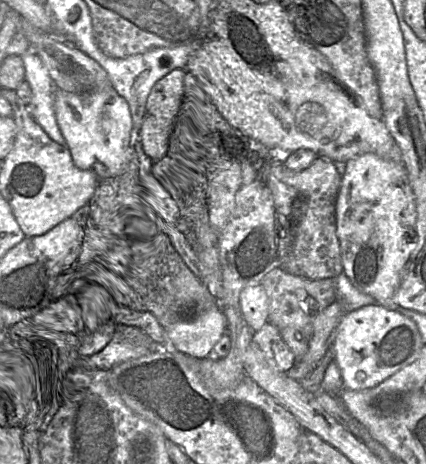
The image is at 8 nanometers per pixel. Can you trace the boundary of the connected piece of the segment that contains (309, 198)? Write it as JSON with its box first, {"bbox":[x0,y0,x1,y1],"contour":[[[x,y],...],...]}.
{"bbox":[261,153,343,279],"contour":[[[267,153],[270,159],[263,165],[261,177],[264,177],[272,191],[277,210],[277,246],[279,267],[289,274],[307,279],[336,278],[343,273],[340,244],[337,237],[336,201],[342,176],[335,163],[324,157],[316,158],[303,171],[291,171],[283,165],[285,156]]]}

